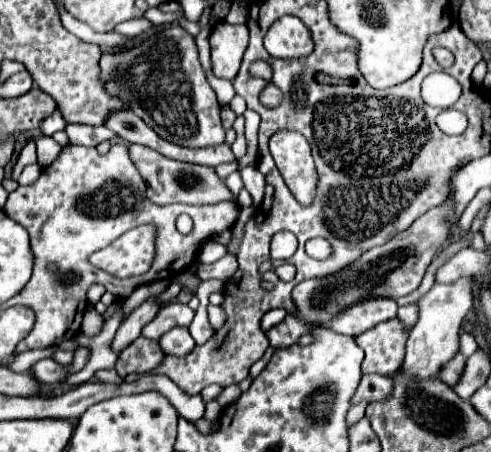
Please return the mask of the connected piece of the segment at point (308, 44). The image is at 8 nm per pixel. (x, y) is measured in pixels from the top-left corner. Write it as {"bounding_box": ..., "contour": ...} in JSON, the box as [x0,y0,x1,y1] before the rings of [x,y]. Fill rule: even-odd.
{"bounding_box":[264,17,314,59],"contour":[[[282,17],[270,27],[264,47],[272,57],[294,59],[308,55],[314,43],[308,27],[298,17]]]}

